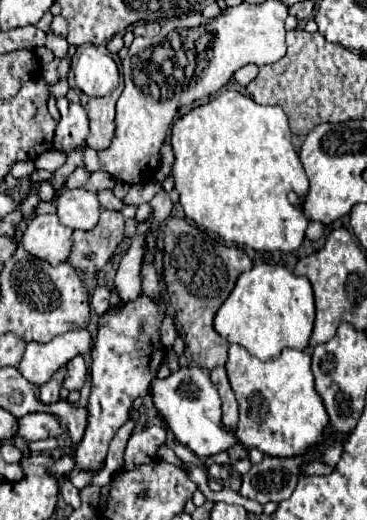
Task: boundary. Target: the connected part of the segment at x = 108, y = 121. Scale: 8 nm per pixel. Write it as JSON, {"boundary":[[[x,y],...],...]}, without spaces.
{"boundary":[[[115,90],[109,96],[103,98],[87,98],[87,104],[83,108],[89,114],[91,120],[91,132],[87,136],[87,146],[95,150],[103,150],[111,144],[113,130],[115,130],[115,102],[119,98],[119,90]]]}

